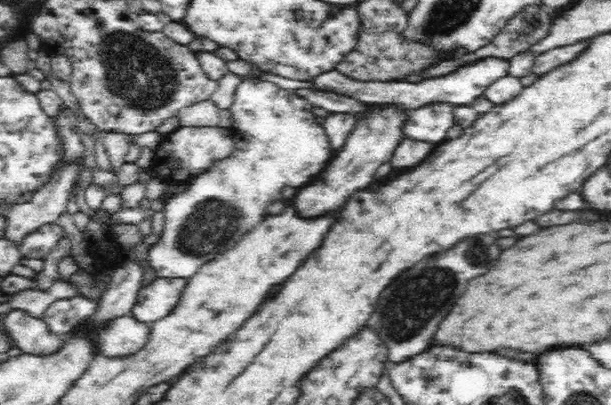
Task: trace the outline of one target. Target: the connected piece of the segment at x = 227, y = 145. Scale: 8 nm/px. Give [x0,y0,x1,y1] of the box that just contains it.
[151,126,233,200]

